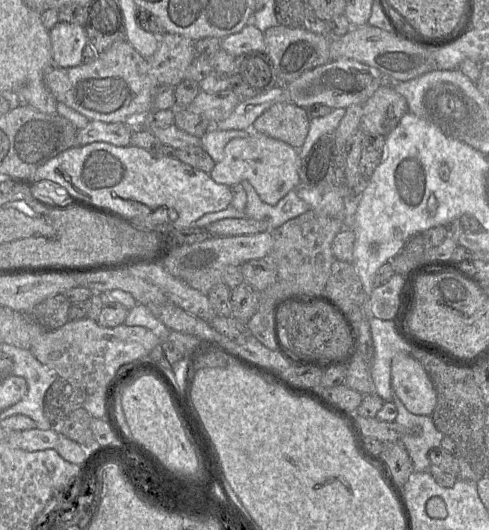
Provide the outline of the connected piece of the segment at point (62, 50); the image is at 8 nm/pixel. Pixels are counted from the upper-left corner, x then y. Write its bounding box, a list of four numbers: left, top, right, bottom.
[50,21,89,68]

